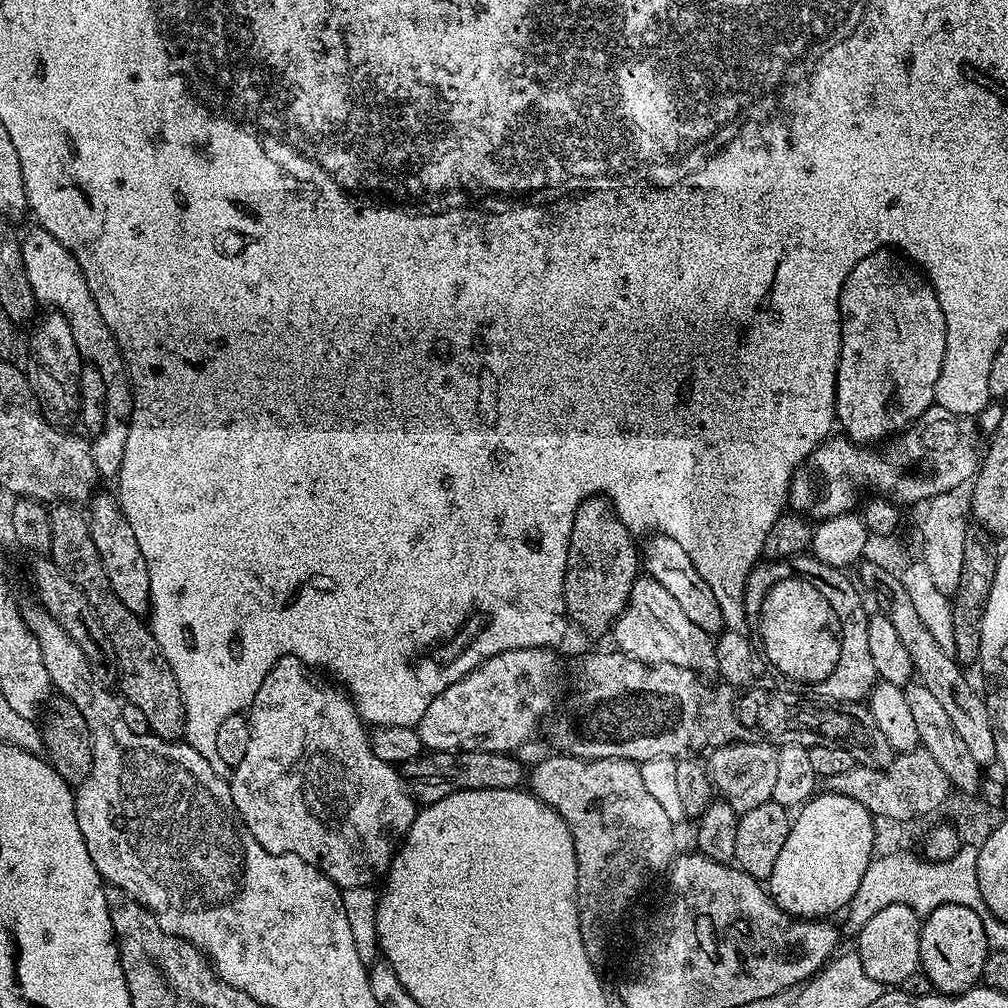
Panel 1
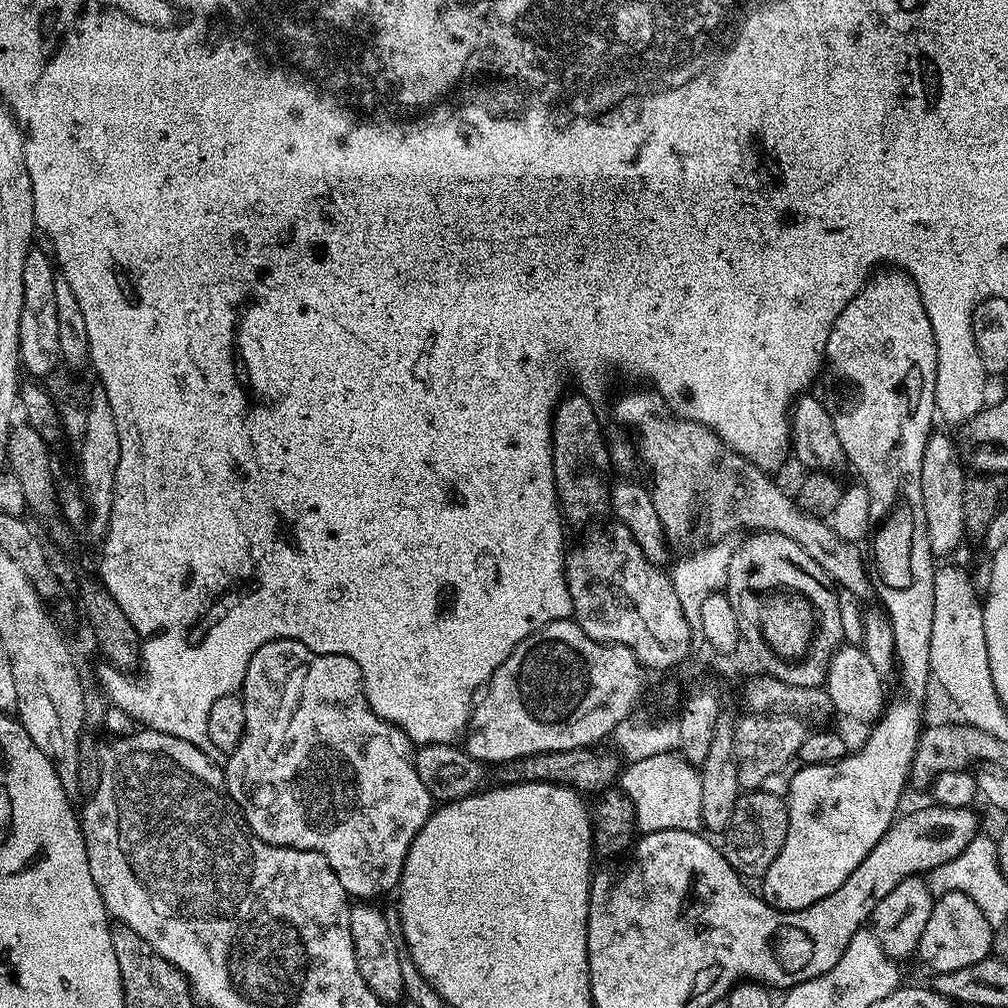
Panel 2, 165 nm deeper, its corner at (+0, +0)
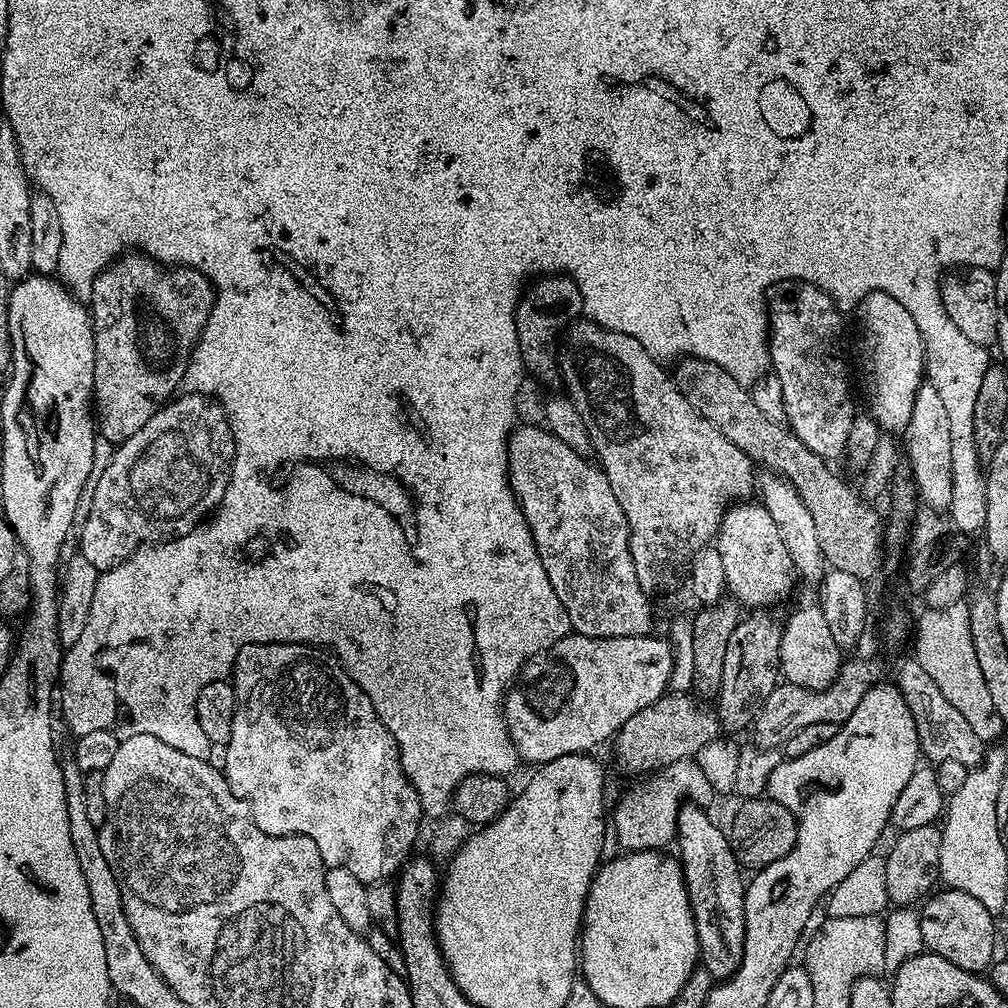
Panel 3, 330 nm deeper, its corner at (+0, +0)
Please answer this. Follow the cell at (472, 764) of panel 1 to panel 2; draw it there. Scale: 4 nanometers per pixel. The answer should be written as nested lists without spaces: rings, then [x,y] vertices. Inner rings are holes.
[[[604,746],[575,748],[565,752],[543,752],[526,756],[522,760],[508,760],[504,764],[495,765],[494,772],[501,785],[529,784],[530,782],[546,782],[547,784],[565,784],[567,788],[575,788],[581,794],[598,794],[608,790],[617,783],[622,772],[622,760],[615,751],[607,752]]]

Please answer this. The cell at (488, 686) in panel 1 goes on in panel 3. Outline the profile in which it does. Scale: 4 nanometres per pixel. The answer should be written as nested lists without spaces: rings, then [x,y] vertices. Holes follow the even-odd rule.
[[[565,634],[561,640],[553,640],[548,647],[541,651],[540,655],[532,657],[527,664],[520,670],[518,679],[509,687],[502,705],[504,720],[508,723],[508,733],[516,747],[516,755],[521,761],[529,760],[532,766],[539,766],[546,762],[554,762],[554,758],[562,758],[563,756],[579,756],[581,754],[591,753],[592,748],[596,748],[599,744],[604,744],[613,739],[619,732],[622,725],[630,722],[630,718],[634,718],[634,714],[638,714],[638,710],[646,710],[646,706],[650,706],[654,702],[658,702],[669,691],[671,682],[671,672],[674,666],[672,646],[667,639],[659,640],[656,634],[647,636],[623,636],[622,638],[610,638],[603,640],[602,638],[594,638],[593,636],[582,636],[579,634]]]

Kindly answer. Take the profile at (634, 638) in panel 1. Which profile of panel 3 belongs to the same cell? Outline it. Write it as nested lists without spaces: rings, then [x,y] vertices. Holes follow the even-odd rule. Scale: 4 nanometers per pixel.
[[[521,423],[513,427],[508,438],[508,485],[516,495],[520,504],[520,513],[526,518],[530,534],[534,538],[534,546],[538,550],[538,558],[542,558],[542,570],[546,570],[546,578],[550,578],[550,586],[554,586],[554,594],[558,594],[558,602],[562,602],[567,623],[573,633],[582,636],[593,636],[609,640],[623,636],[647,636],[652,628],[652,604],[649,593],[638,586],[638,574],[634,574],[634,562],[630,558],[630,542],[628,541],[628,523],[622,514],[622,506],[618,506],[618,498],[614,498],[614,490],[610,490],[610,482],[604,477],[603,471],[587,456],[579,456],[566,442],[543,426],[535,428],[532,424]]]

